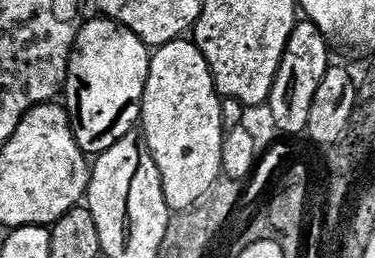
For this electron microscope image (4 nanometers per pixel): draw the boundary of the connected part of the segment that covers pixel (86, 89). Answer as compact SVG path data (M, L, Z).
M97 18L77 28L64 82L70 130L79 149L90 157L101 155L118 138L135 130L142 114L142 94L152 54L140 37L113 19Z

